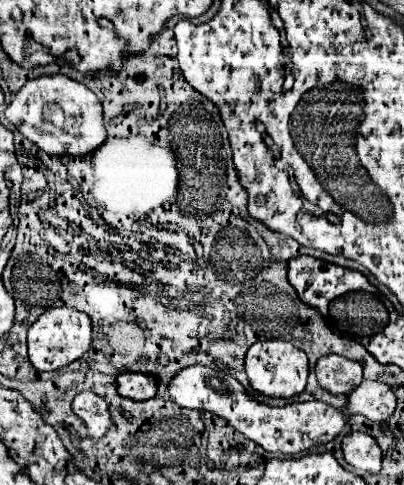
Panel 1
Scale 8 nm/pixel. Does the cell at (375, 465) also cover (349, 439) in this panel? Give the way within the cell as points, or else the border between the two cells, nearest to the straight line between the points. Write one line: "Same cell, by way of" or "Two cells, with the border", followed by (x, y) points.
Same cell, by way of (369, 461), (362, 450)

